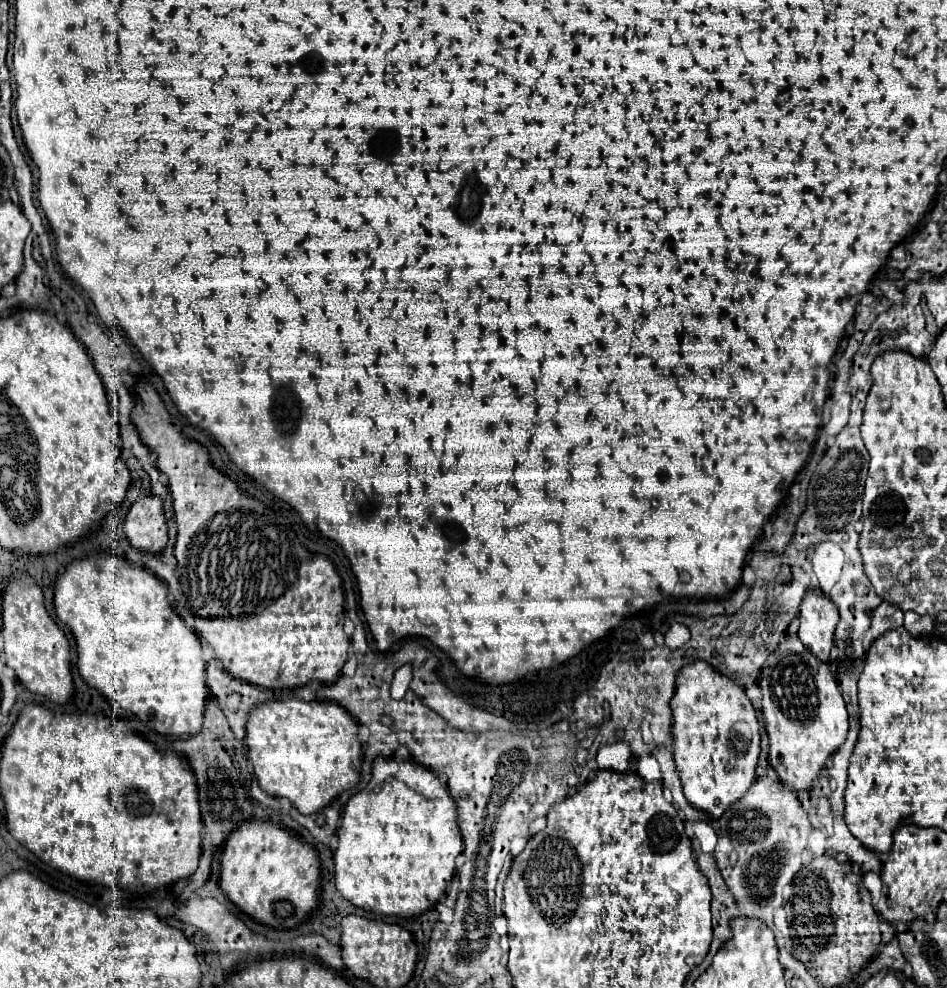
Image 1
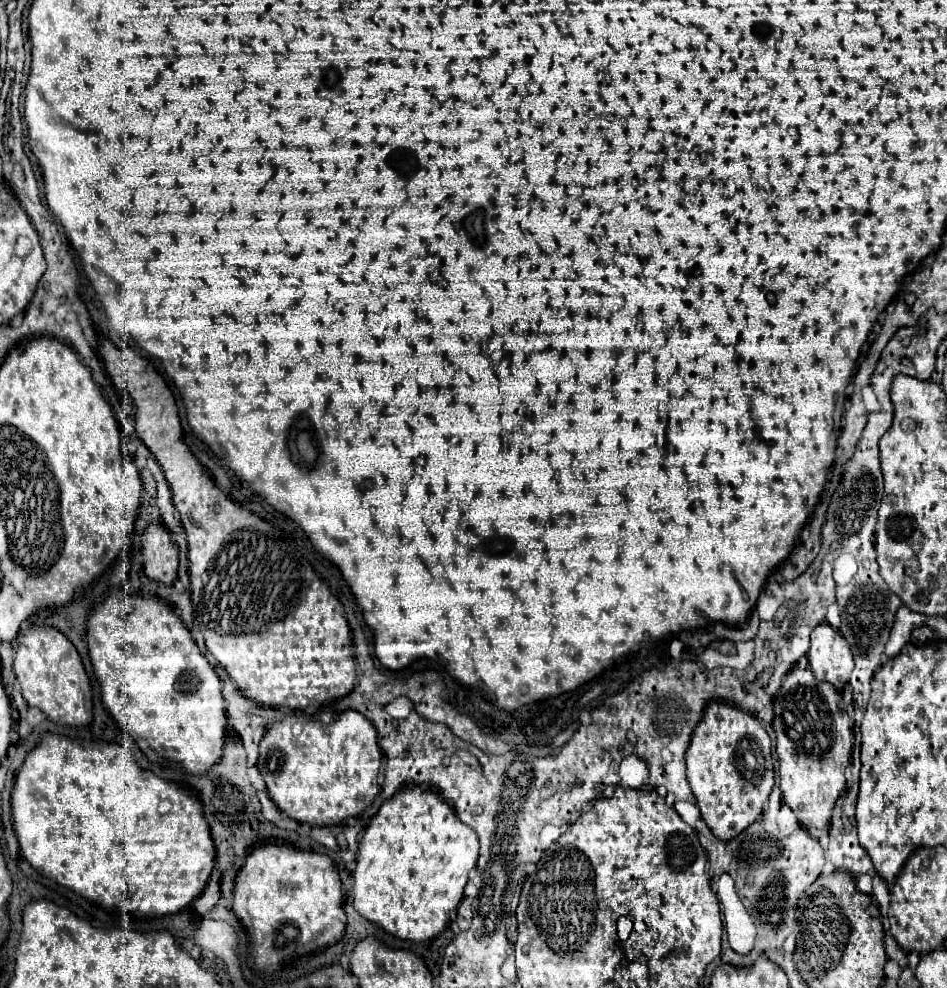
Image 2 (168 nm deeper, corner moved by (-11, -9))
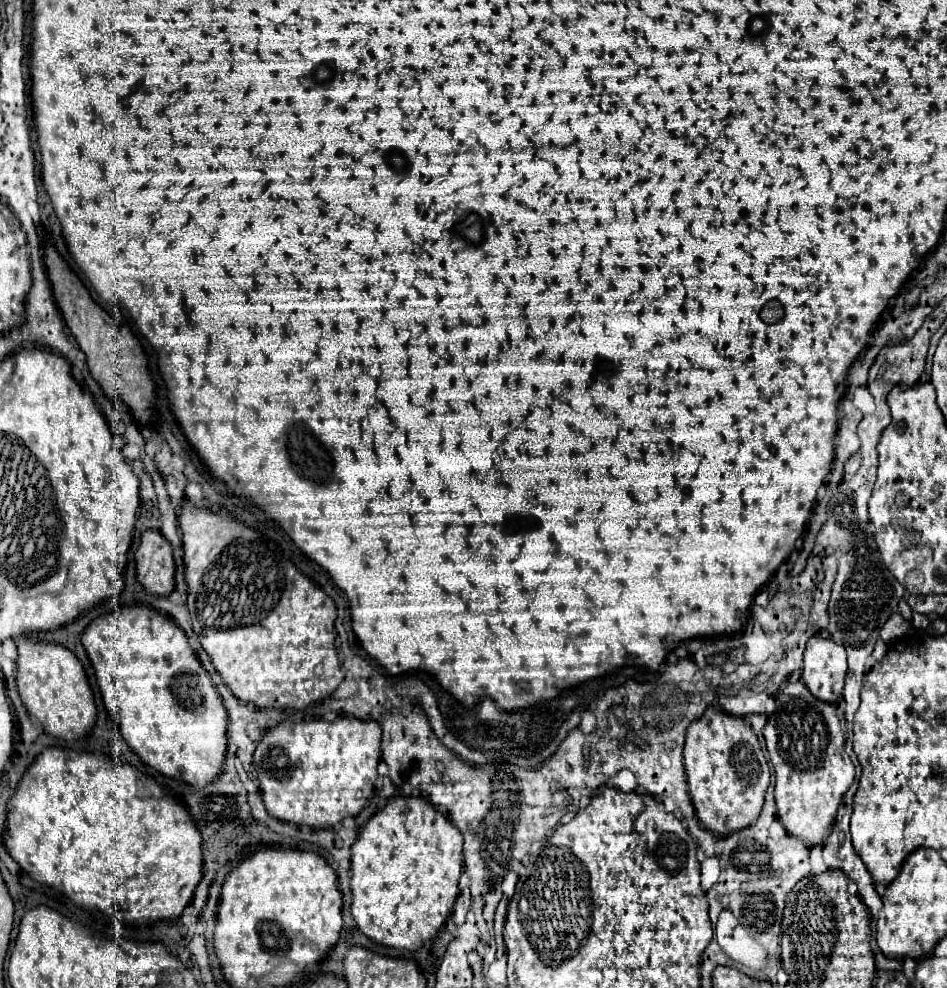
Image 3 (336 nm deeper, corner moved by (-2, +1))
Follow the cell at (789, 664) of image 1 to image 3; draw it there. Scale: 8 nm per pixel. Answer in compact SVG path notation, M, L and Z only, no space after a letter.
M786 679L774 701L776 709L768 715L764 737L776 771L778 817L784 821L786 831L802 837L808 847L826 843L828 827L834 823L838 805L854 779L854 765L844 751L838 707L816 699L802 679Z

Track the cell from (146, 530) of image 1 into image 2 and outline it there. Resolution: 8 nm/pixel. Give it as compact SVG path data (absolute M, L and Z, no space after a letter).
M149 525L143 533L143 571L149 579L173 585L179 567L179 549L163 525Z

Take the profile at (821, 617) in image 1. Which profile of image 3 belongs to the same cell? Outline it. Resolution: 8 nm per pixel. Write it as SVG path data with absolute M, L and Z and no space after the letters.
M818 633L812 635L806 643L802 667L802 681L808 685L812 695L820 697L822 701L838 703L842 699L844 675L846 651L838 643L824 639Z

